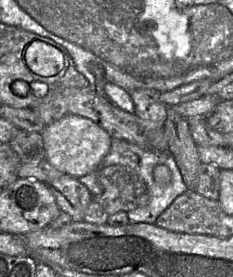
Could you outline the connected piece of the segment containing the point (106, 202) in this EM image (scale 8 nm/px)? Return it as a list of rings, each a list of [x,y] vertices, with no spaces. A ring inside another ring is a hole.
[[[111,165],[99,167],[85,175],[96,175],[101,191],[93,196],[110,216],[120,211],[130,212],[146,205],[149,192],[144,180],[130,167]]]

